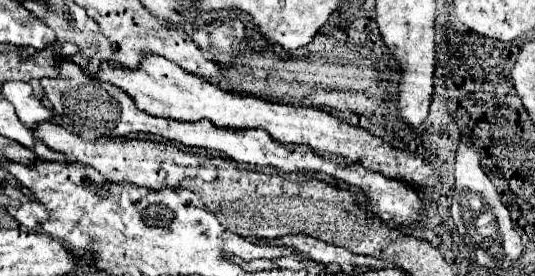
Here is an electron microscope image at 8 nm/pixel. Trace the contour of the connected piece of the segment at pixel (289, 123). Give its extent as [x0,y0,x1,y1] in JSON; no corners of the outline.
[98,54,438,186]

